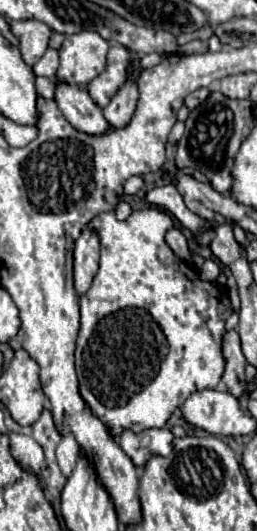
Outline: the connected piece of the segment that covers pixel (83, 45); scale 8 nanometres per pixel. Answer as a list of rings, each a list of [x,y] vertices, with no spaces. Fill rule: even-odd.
[[[74,33],[64,39],[58,53],[60,67],[56,77],[84,87],[104,71],[108,41],[104,41],[98,33]]]

